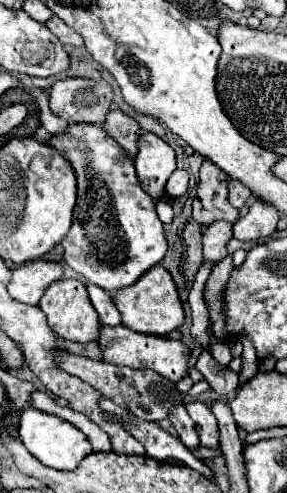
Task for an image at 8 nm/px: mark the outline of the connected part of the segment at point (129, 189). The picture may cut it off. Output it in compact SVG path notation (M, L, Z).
M93 123L69 125L63 135L53 135L47 145L65 155L77 177L73 227L61 241L67 267L107 293L135 283L163 259L167 239L165 227L155 213L155 201L143 191L135 175L133 157L109 137L103 125Z

